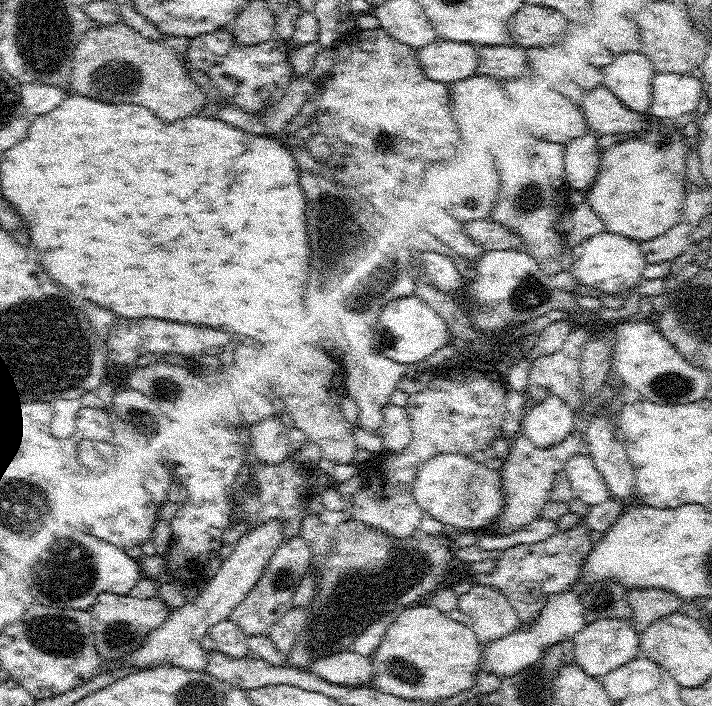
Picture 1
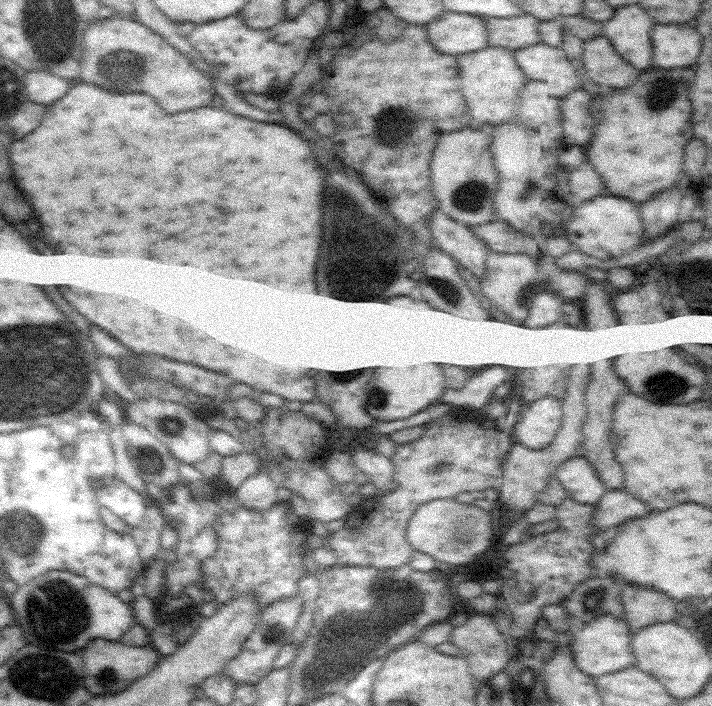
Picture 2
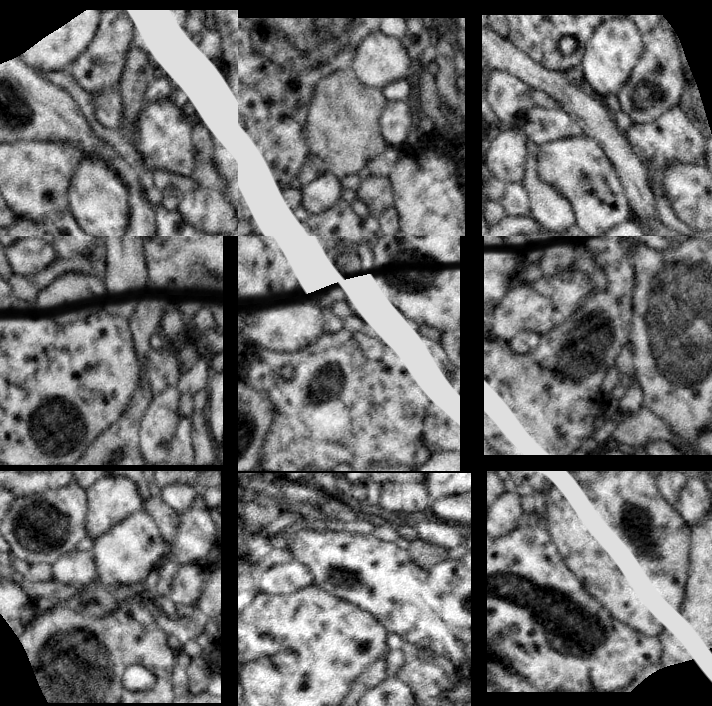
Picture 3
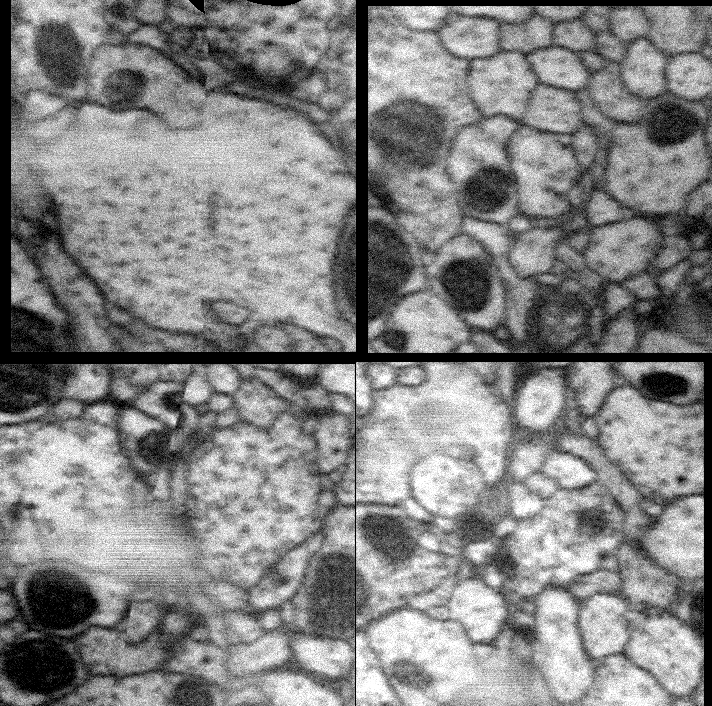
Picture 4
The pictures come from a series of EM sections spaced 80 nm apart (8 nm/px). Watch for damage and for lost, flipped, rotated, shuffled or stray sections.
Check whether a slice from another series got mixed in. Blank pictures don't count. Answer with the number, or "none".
3

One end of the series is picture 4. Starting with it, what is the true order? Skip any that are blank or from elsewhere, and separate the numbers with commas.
4, 2, 1

